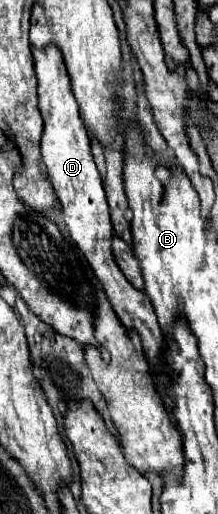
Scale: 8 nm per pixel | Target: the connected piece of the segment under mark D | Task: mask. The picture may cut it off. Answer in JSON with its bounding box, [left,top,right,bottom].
[31,45,163,371]

